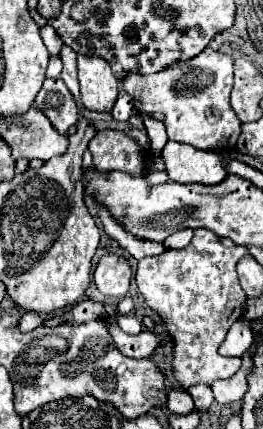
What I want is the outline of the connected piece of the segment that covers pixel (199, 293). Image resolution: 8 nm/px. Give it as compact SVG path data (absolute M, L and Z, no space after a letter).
M196 230L186 248L166 250L160 256L138 262L136 284L148 306L166 320L168 332L174 338L174 376L184 388L230 378L242 366L240 358L220 356L218 346L224 342L228 328L242 318L246 294L238 282L236 262L246 254L244 246L226 248L214 232Z

